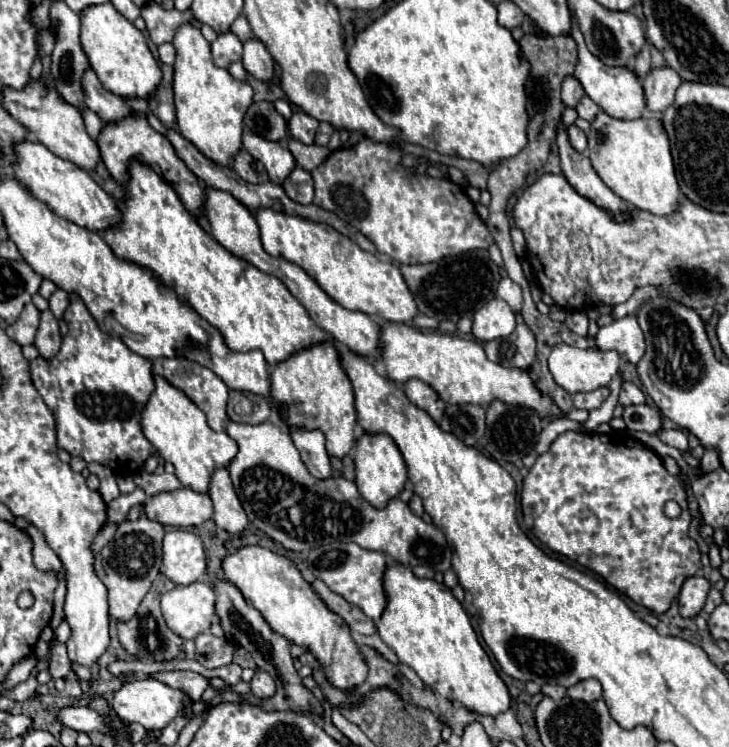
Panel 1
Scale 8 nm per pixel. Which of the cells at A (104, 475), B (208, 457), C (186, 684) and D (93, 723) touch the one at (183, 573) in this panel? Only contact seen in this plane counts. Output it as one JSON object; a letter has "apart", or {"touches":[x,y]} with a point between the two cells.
{"A":"apart","B":"apart","C":"apart","D":"apart"}

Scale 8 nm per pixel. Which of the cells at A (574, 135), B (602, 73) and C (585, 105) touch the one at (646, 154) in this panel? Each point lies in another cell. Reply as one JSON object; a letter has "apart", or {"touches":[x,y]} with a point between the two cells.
{"A":{"touches":[587,143]},"B":{"touches":[621,118]},"C":{"touches":[596,116]}}

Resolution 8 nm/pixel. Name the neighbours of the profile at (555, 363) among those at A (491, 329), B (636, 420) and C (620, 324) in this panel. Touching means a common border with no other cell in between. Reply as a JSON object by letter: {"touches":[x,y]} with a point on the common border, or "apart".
{"A":"apart","B":"apart","C":{"touches":[611,350]}}

